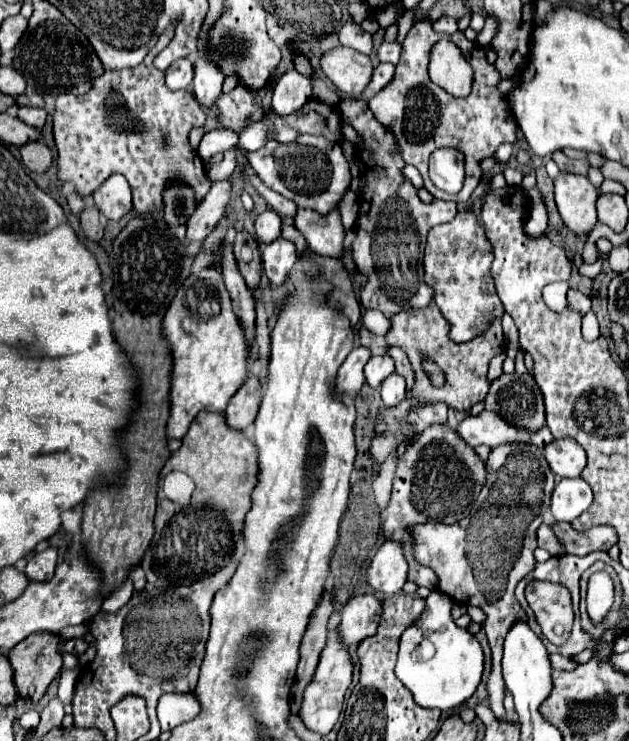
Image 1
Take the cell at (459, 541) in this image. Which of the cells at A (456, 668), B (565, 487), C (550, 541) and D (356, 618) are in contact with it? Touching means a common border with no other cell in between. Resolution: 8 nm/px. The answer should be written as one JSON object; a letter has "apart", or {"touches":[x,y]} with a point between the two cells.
{"A":{"touches":[447,594]},"B":{"touches":[551,493]},"C":{"touches":[536,532]},"D":"apart"}

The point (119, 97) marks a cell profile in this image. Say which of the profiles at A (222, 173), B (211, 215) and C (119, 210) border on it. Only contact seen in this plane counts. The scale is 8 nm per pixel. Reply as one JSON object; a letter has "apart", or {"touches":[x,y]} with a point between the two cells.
{"A":{"touches":[206,175]},"B":{"touches":[206,194]},"C":{"touches":[126,181]}}

